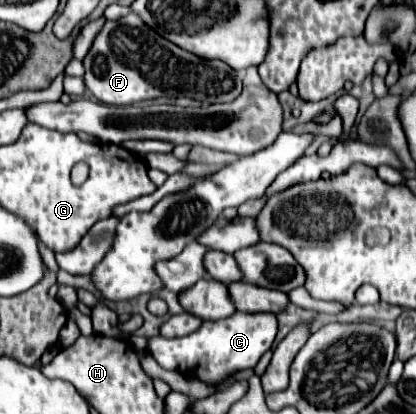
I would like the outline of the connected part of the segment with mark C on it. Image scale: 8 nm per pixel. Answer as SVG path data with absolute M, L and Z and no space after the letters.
M237 312L231 318L203 322L203 326L181 338L149 338L149 352L165 370L177 370L205 382L217 382L233 372L255 368L259 358L273 346L277 334L275 314L243 314Z

